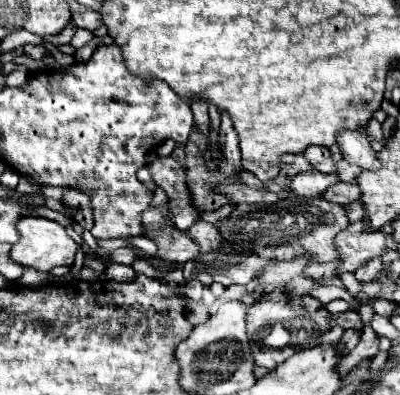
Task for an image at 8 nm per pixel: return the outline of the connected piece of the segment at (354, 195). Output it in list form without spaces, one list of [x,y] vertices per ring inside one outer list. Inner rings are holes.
[[[337,182],[323,192],[323,198],[327,202],[347,206],[347,204],[359,200],[359,186],[355,182]]]

